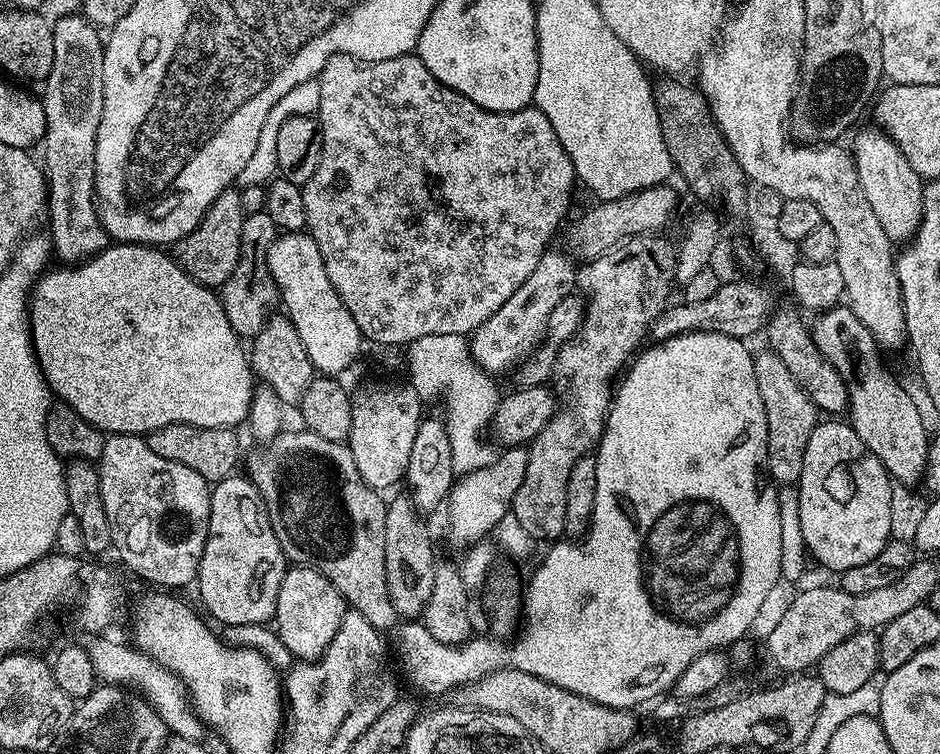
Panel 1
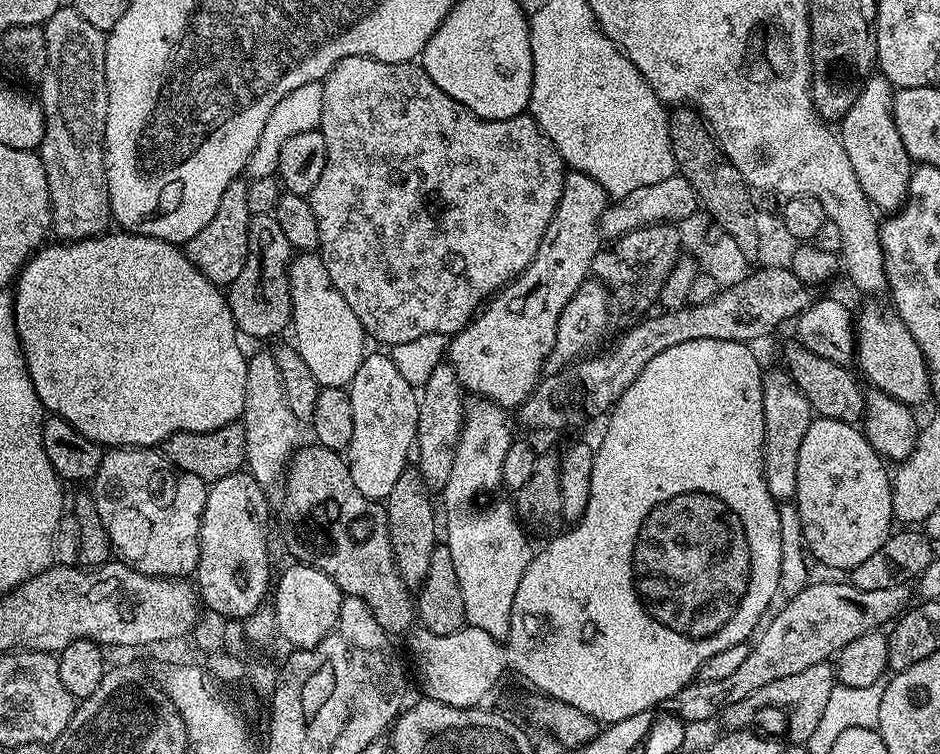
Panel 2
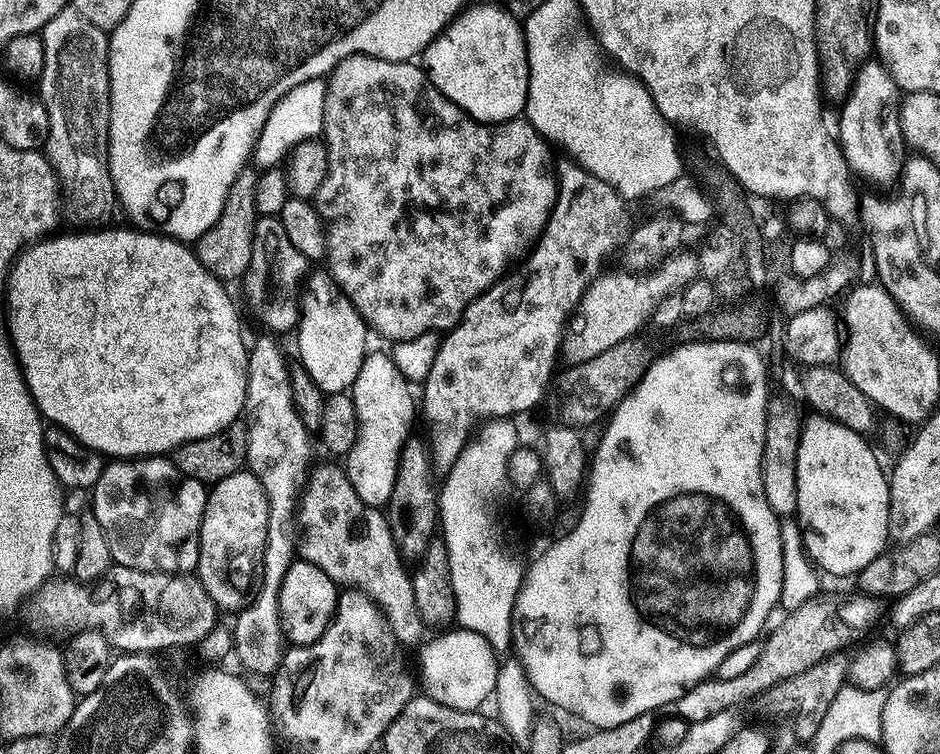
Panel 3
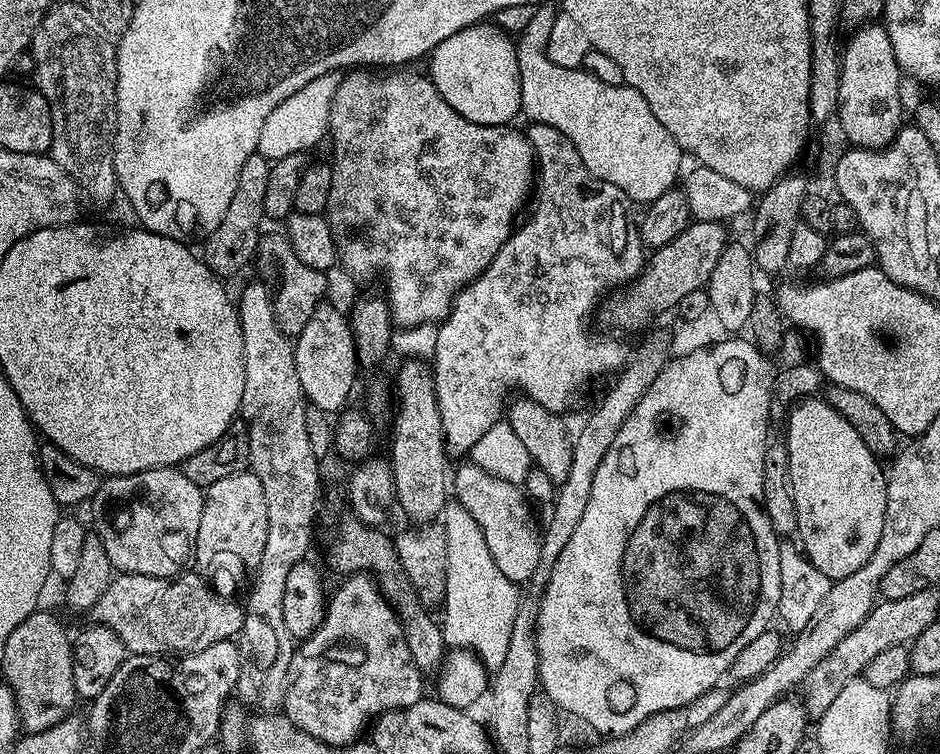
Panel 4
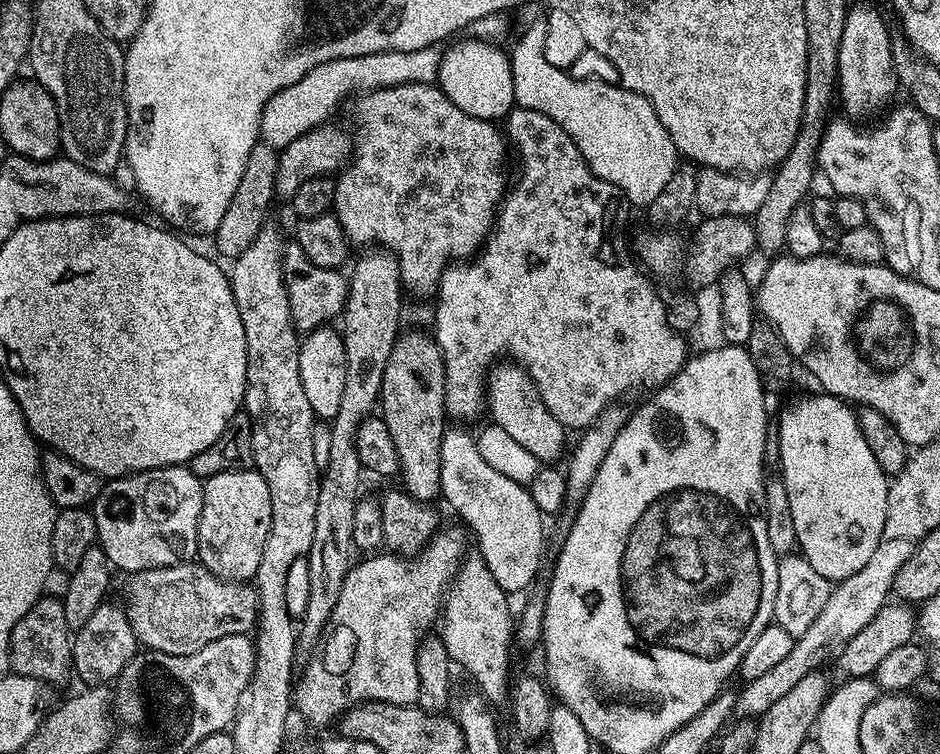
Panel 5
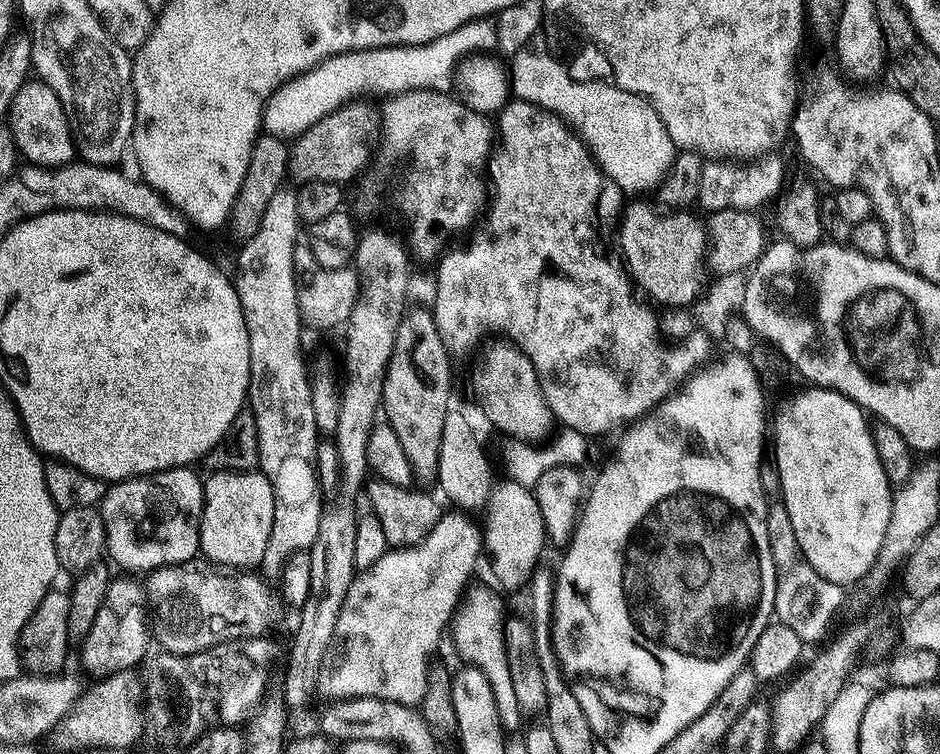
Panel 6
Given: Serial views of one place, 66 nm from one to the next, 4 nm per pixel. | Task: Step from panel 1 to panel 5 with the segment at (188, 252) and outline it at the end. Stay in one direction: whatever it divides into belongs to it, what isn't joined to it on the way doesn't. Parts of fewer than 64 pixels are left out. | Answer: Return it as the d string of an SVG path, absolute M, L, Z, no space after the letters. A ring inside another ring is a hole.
M258 142L254 150L250 150L250 158L246 158L246 170L242 170L242 182L238 182L238 190L234 190L234 198L230 198L230 206L214 233L216 248L222 255L229 258L242 255L250 242L254 242L254 238L258 238L258 234L263 230L266 223L264 211L271 206L276 196L275 178L279 161L279 151L269 144Z

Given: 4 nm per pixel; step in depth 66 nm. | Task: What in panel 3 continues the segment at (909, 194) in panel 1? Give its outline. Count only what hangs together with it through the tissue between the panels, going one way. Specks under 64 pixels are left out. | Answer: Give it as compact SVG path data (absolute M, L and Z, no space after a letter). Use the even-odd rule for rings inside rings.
M865 59L856 69L852 87L842 101L844 109L840 112L838 143L844 149L849 169L857 177L895 181L905 162L905 157L900 156L900 147L906 144L900 125L902 93L891 71L879 59L876 60Z

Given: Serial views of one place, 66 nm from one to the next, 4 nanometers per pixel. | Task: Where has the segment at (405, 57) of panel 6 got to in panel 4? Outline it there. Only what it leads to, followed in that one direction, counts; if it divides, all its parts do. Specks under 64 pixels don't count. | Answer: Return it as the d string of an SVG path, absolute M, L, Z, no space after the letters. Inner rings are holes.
M335 71L322 74L318 78L314 78L310 82L306 82L306 86L302 86L296 92L290 94L290 98L286 98L276 107L273 112L268 115L266 122L260 131L260 147L259 155L265 156L268 161L275 162L286 158L290 154L305 153L306 148L312 147L318 143L320 139L328 136L328 119L330 118L330 102L334 98L334 90L340 84L340 76Z

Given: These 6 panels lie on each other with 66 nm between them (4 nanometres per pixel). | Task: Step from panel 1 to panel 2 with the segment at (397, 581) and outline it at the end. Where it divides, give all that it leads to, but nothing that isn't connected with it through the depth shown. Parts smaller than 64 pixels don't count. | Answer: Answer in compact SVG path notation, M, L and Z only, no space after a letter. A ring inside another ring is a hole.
M408 466L404 469L398 482L386 499L386 515L388 518L388 536L394 554L394 562L404 586L409 590L419 589L426 578L426 570L430 570L430 554L437 547L436 512L432 509L430 490L424 484L419 471Z

